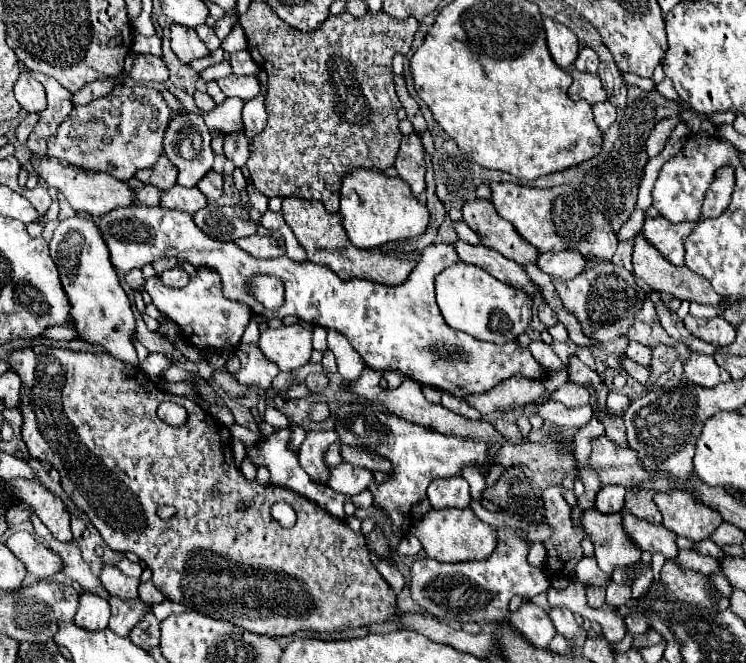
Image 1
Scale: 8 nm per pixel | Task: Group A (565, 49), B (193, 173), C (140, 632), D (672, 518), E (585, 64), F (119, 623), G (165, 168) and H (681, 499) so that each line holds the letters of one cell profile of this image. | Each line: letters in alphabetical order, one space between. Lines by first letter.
A
B
C
D H
E
F
G

